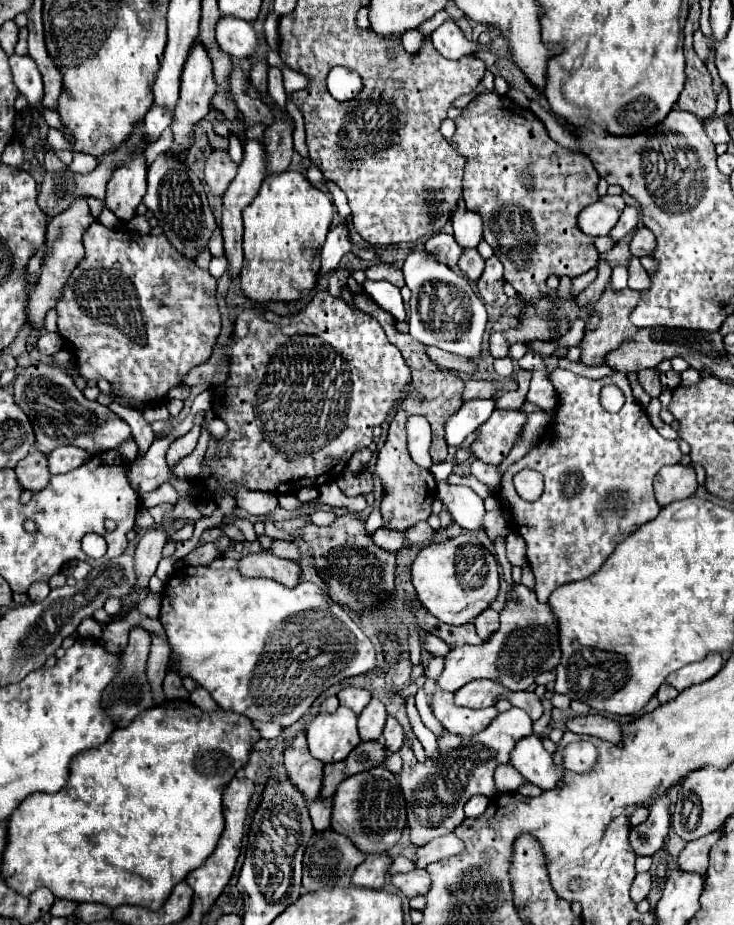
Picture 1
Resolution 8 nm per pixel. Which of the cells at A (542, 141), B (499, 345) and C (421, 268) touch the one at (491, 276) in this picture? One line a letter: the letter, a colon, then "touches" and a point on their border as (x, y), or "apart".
A: touches (502, 266)
B: apart
C: touches (479, 296)

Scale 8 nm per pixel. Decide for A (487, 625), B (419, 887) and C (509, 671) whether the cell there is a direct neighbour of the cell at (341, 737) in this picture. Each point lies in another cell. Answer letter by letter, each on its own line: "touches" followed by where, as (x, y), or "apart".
A: apart
B: apart
C: apart

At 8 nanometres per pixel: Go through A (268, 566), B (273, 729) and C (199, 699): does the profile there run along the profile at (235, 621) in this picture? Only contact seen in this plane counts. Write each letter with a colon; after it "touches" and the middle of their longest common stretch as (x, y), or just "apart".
A: touches (263, 576)
B: touches (270, 722)
C: touches (209, 693)

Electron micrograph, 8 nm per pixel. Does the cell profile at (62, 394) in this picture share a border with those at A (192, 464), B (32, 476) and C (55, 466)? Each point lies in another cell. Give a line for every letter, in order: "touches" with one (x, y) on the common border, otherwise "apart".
A: apart
B: touches (42, 452)
C: touches (71, 445)

